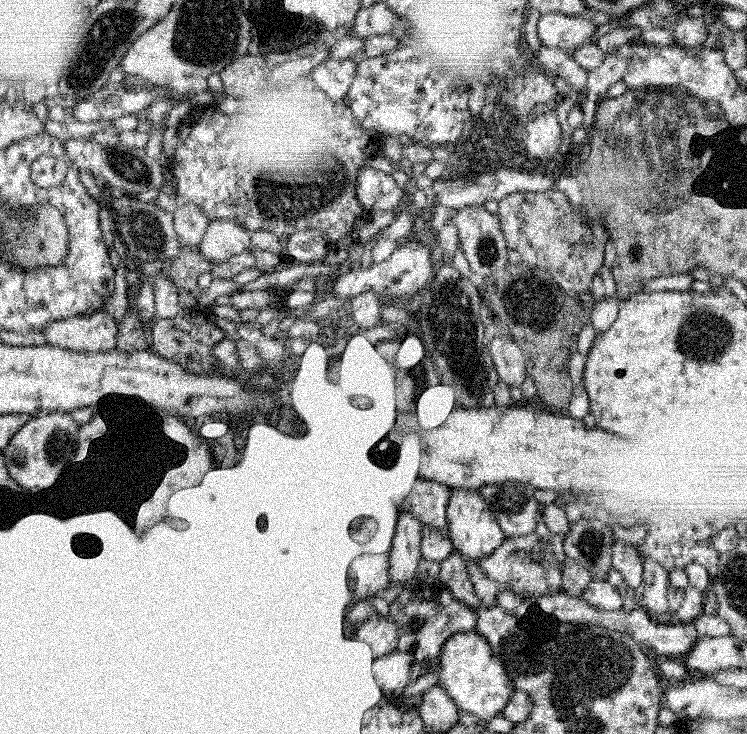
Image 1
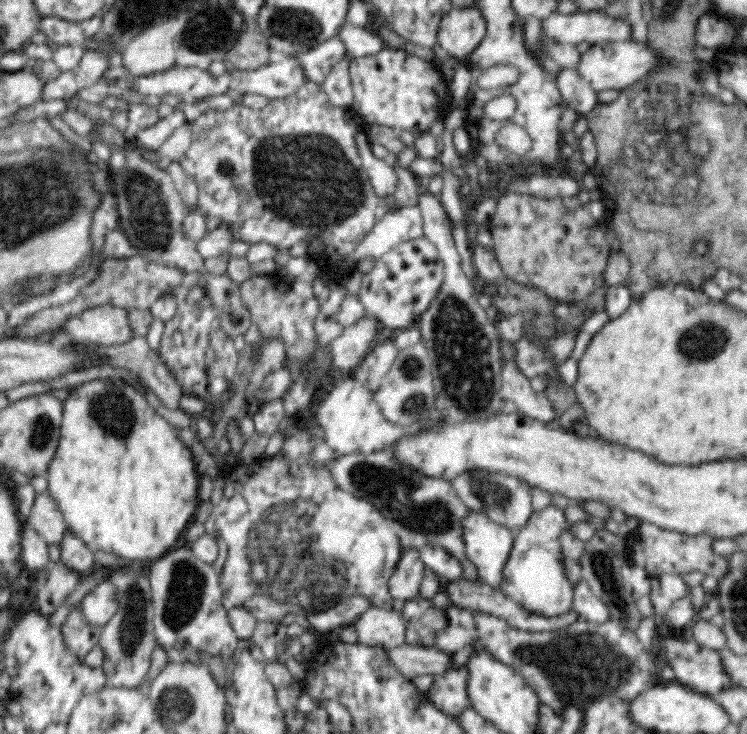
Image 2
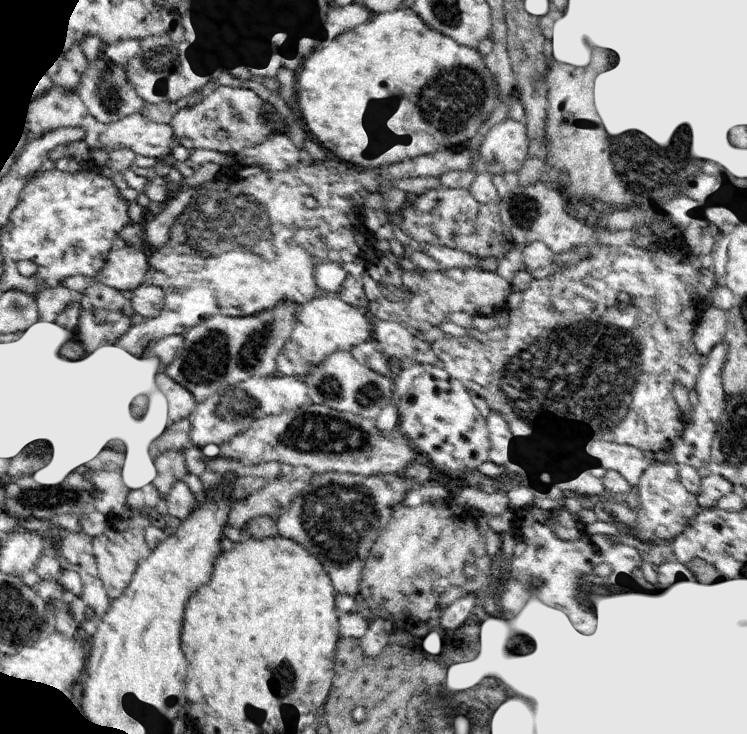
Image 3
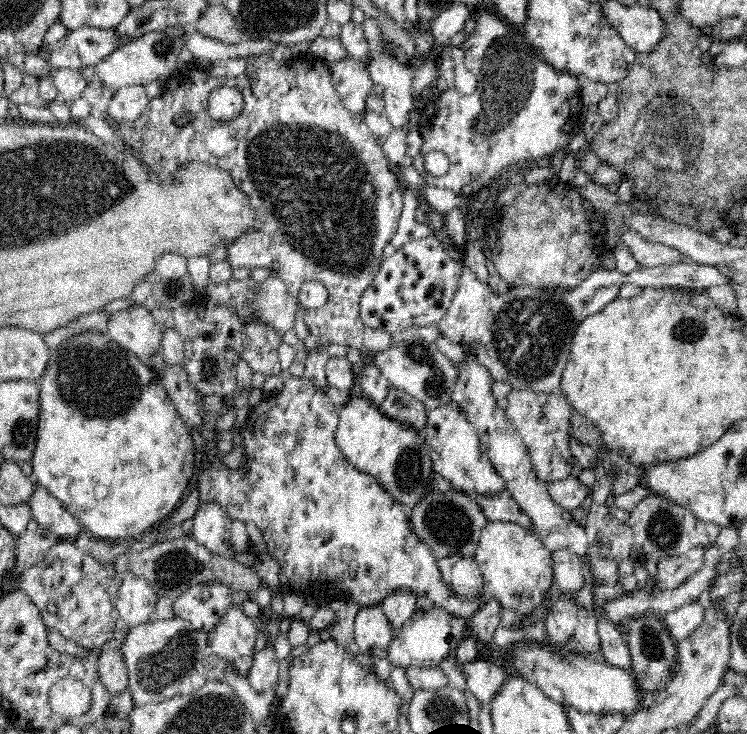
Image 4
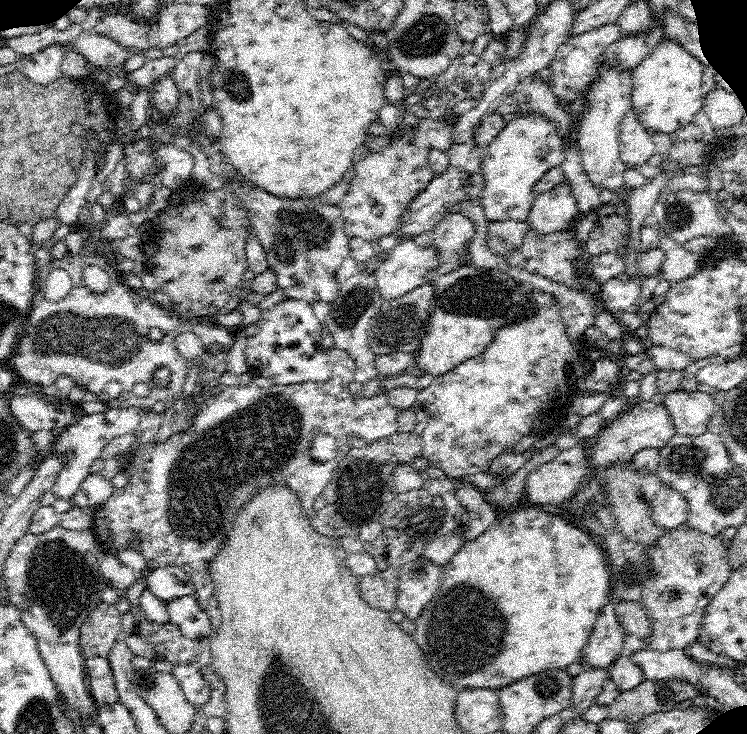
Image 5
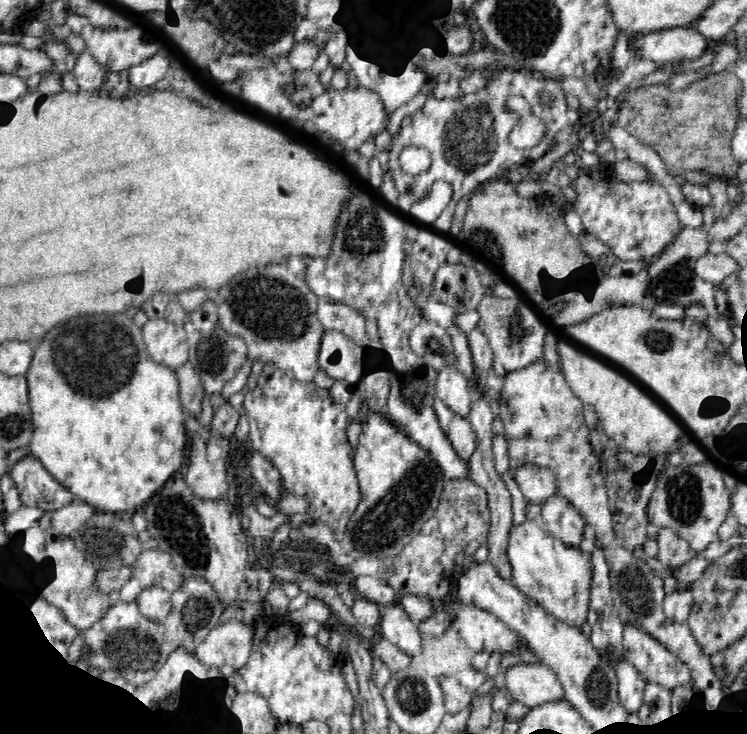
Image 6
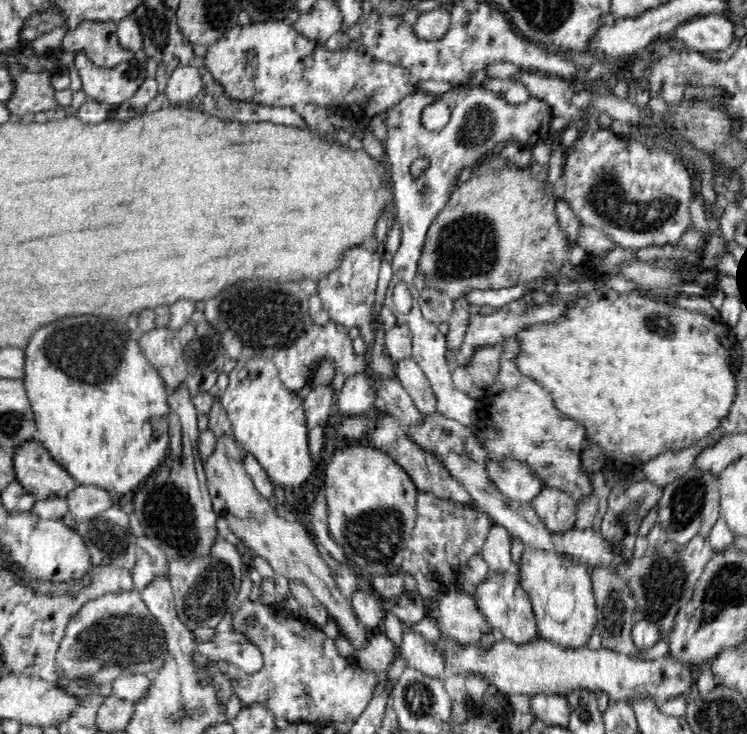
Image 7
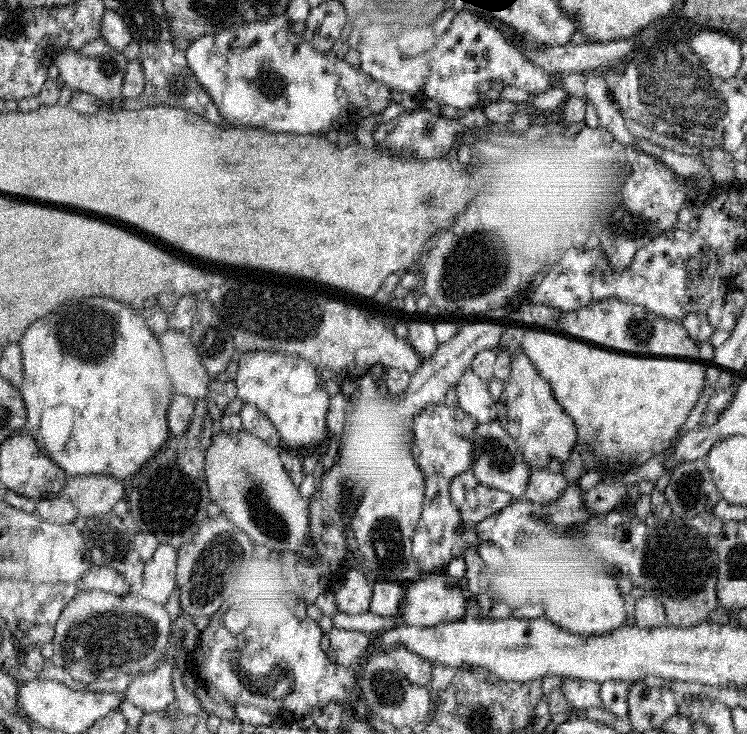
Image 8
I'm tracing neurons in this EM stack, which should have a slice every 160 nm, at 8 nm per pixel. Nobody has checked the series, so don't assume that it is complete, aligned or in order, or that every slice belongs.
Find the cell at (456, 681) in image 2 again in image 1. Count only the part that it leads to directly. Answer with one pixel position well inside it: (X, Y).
(440, 714)

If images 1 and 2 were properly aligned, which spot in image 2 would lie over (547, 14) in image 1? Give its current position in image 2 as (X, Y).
(542, 24)

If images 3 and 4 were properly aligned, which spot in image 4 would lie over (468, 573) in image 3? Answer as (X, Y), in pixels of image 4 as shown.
(536, 197)

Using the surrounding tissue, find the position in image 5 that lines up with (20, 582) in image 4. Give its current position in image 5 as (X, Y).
(689, 634)

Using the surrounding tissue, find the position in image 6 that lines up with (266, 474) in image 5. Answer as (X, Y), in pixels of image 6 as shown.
(318, 215)

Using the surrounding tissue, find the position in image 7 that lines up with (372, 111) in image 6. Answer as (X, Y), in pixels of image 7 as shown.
(384, 91)

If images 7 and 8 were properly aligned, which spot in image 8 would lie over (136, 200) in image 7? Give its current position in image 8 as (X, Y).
(130, 213)

